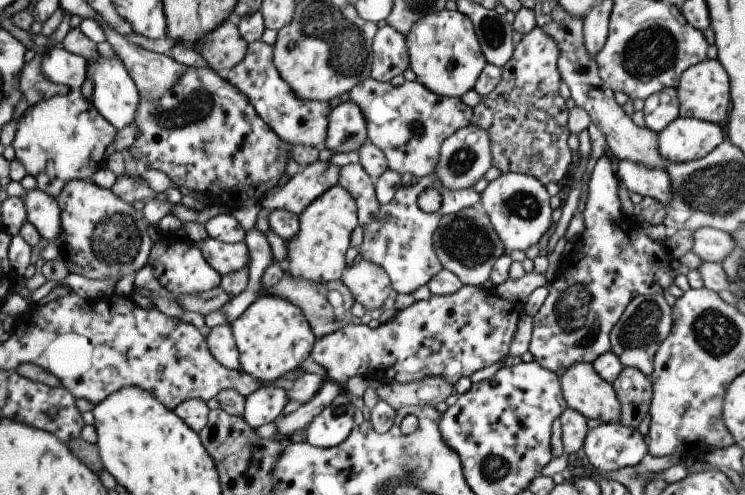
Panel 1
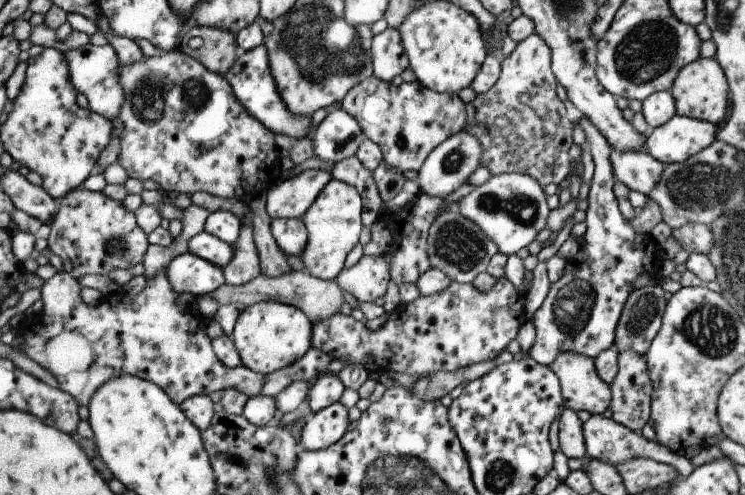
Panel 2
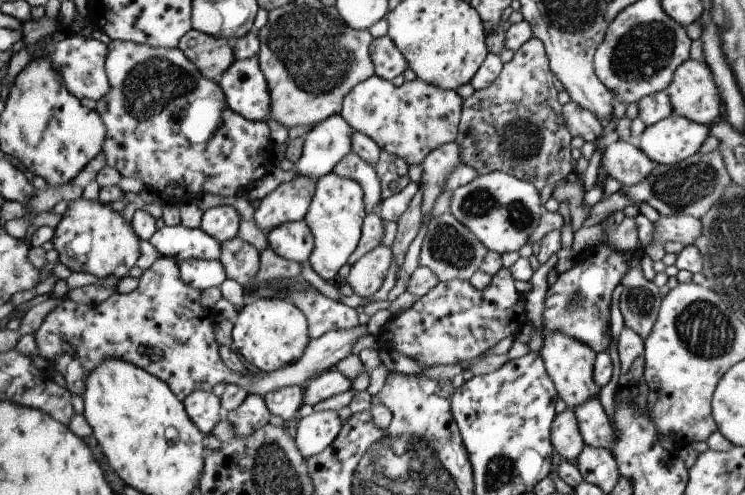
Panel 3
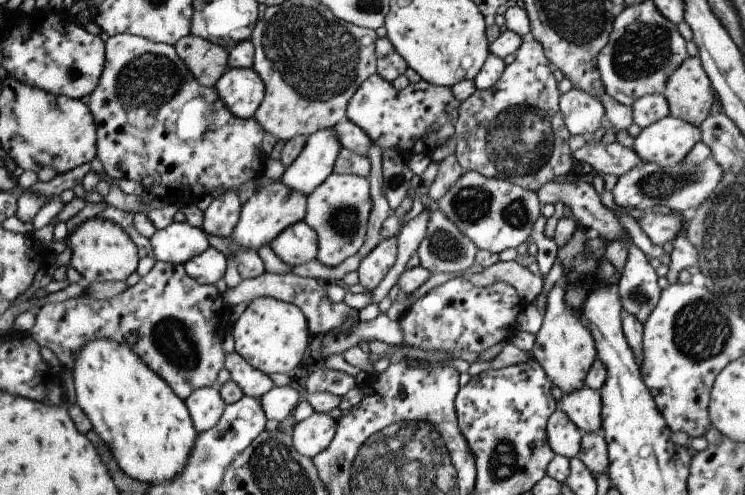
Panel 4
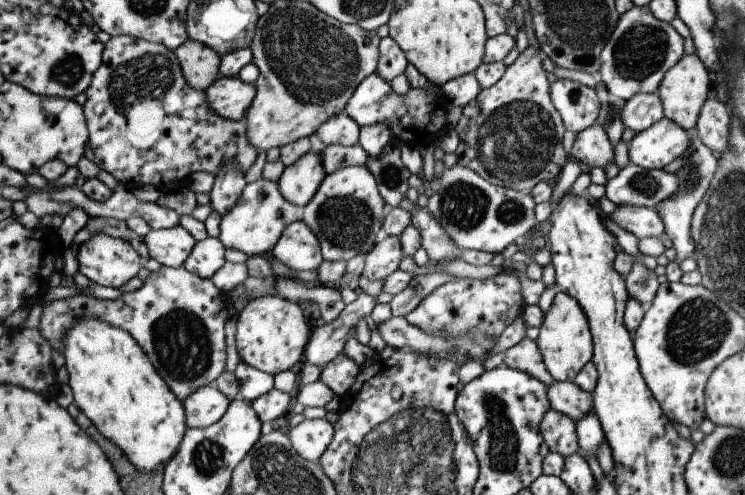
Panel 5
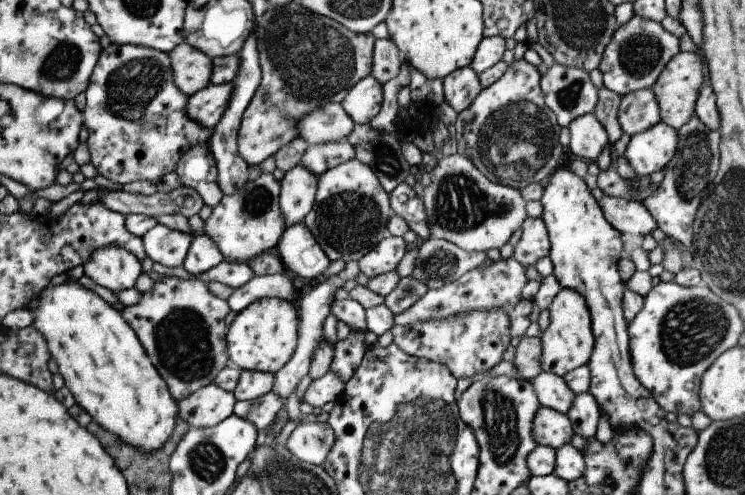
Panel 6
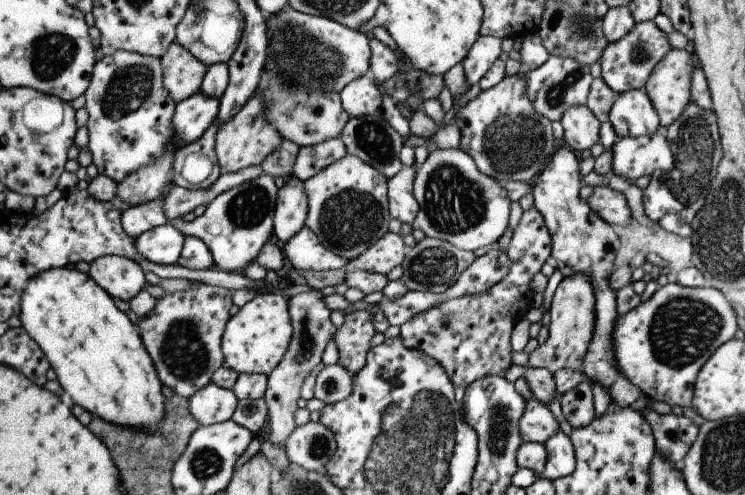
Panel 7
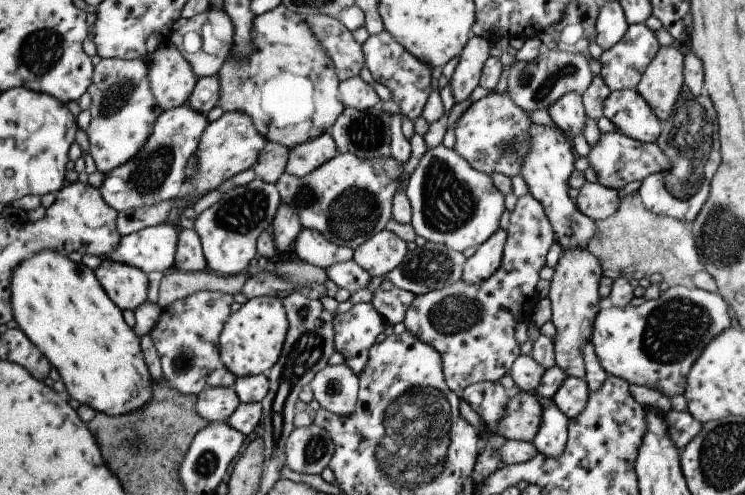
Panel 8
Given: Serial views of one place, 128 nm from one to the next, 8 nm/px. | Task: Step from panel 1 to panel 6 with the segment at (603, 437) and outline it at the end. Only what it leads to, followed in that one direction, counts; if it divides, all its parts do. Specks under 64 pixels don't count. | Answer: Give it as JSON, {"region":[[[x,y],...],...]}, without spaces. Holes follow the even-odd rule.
{"region":[[[541,371],[530,382],[541,406],[561,414],[567,414],[575,394],[567,388],[562,377],[555,376],[551,372]]]}

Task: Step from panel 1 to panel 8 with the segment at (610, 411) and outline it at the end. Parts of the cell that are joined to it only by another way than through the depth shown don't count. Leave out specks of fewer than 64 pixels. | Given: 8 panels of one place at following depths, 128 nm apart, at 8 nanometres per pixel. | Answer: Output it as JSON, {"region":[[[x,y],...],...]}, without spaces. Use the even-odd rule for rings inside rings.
{"region":[[[571,248],[563,250],[554,268],[547,298],[550,300],[550,321],[555,327],[553,336],[553,362],[567,377],[584,378],[582,348],[591,338],[591,326],[603,304],[598,294],[598,282],[602,269],[589,250]]]}

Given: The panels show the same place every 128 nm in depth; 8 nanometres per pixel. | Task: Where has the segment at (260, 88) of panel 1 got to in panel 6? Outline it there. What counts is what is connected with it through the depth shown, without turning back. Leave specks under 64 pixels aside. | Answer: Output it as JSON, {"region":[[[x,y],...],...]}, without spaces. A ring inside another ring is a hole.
{"region":[[[231,82],[209,83],[205,88],[194,92],[187,99],[187,115],[203,128],[213,128],[227,108],[231,96]]]}

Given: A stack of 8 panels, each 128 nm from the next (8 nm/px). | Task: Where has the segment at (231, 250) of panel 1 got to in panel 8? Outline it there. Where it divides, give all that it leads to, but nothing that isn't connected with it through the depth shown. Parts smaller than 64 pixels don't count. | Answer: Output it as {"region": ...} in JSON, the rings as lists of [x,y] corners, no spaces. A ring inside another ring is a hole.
{"region":[[[165,222],[152,227],[145,227],[133,234],[121,236],[119,246],[115,250],[111,250],[107,256],[91,256],[85,254],[81,257],[83,263],[89,270],[95,270],[103,260],[111,260],[111,262],[119,262],[127,266],[133,266],[147,274],[151,271],[164,272],[172,267],[175,247],[177,244],[177,228]]]}

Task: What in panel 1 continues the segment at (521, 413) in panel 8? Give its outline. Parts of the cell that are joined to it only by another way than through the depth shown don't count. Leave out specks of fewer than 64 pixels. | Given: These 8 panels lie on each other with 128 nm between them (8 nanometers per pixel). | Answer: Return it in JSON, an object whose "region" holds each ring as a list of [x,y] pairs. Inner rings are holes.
{"region":[[[569,407],[558,418],[561,423],[562,452],[568,454],[574,461],[580,455],[582,442],[587,434],[586,418]]]}

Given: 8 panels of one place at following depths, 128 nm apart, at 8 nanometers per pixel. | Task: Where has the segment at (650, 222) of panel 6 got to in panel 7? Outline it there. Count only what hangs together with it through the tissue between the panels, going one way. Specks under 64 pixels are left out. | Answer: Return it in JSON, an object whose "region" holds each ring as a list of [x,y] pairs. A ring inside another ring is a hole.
{"region":[[[594,186],[591,196],[584,200],[591,212],[595,212],[607,224],[625,228],[629,226],[631,210],[621,192],[611,190],[609,186]]]}

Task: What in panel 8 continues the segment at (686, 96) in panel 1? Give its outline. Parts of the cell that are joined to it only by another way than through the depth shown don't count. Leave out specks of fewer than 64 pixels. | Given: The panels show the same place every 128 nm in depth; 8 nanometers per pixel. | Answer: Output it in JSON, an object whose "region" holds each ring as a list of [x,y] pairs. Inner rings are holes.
{"region":[[[671,46],[659,47],[634,88],[661,122],[674,112],[673,105],[684,84],[682,70],[681,52]]]}

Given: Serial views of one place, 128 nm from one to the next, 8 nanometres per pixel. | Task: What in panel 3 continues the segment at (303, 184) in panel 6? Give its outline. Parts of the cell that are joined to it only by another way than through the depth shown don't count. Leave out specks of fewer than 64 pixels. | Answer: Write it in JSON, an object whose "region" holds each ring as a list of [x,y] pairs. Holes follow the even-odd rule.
{"region":[[[331,114],[331,116],[321,120],[321,122],[312,126],[311,129],[303,135],[304,141],[301,149],[301,156],[295,163],[296,176],[303,178],[315,178],[318,180],[332,172],[333,166],[351,150],[351,134],[353,130],[340,114]]]}

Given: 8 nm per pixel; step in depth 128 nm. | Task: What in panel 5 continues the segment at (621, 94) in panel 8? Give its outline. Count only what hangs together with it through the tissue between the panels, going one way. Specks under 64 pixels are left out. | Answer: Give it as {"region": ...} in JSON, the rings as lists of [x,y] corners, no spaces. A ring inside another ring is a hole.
{"region":[[[656,93],[632,94],[621,108],[621,124],[633,132],[649,128],[663,118],[661,100]]]}

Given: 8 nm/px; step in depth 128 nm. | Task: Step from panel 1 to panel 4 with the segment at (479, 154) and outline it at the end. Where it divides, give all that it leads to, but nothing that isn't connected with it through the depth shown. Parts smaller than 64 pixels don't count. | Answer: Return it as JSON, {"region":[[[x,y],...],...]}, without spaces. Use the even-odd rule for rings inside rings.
{"region":[[[423,210],[407,221],[398,232],[396,237],[396,259],[389,272],[381,279],[381,282],[369,293],[371,303],[378,303],[383,300],[389,289],[396,284],[399,275],[405,268],[407,260],[417,250],[421,239],[426,231],[427,220],[429,220],[429,210]]]}

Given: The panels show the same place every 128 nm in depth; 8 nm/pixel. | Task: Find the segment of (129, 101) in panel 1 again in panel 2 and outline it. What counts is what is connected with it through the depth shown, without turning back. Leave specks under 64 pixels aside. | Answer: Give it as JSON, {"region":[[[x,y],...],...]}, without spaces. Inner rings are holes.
{"region":[[[88,43],[75,50],[67,50],[63,56],[67,62],[69,82],[75,88],[76,93],[81,92],[85,96],[88,109],[107,120],[113,120],[123,104],[123,88],[117,82],[117,70],[119,70],[120,63],[115,51],[108,44],[95,46]]]}

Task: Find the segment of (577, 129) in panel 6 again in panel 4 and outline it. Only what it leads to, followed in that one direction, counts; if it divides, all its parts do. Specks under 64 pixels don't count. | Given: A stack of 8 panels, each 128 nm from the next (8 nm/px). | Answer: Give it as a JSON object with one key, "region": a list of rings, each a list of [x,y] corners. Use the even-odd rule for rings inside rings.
{"region":[[[599,141],[595,144],[582,144],[581,148],[572,151],[572,158],[589,164],[593,174],[613,174],[617,178],[643,164],[632,147],[625,148],[616,141],[605,146]]]}

